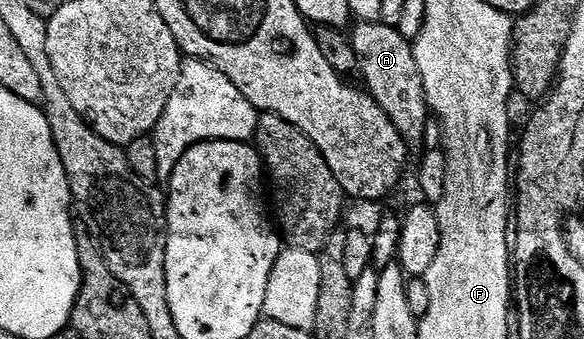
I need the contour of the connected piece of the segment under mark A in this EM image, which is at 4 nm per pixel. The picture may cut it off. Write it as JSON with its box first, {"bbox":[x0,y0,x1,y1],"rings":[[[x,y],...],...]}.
{"bbox":[349,21,428,143],"rings":[[[358,21],[349,34],[352,51],[356,53],[357,72],[362,72],[361,84],[370,98],[392,119],[392,127],[408,143],[421,142],[428,120],[426,92],[416,67],[412,42],[404,39],[397,28],[382,21]]]}

